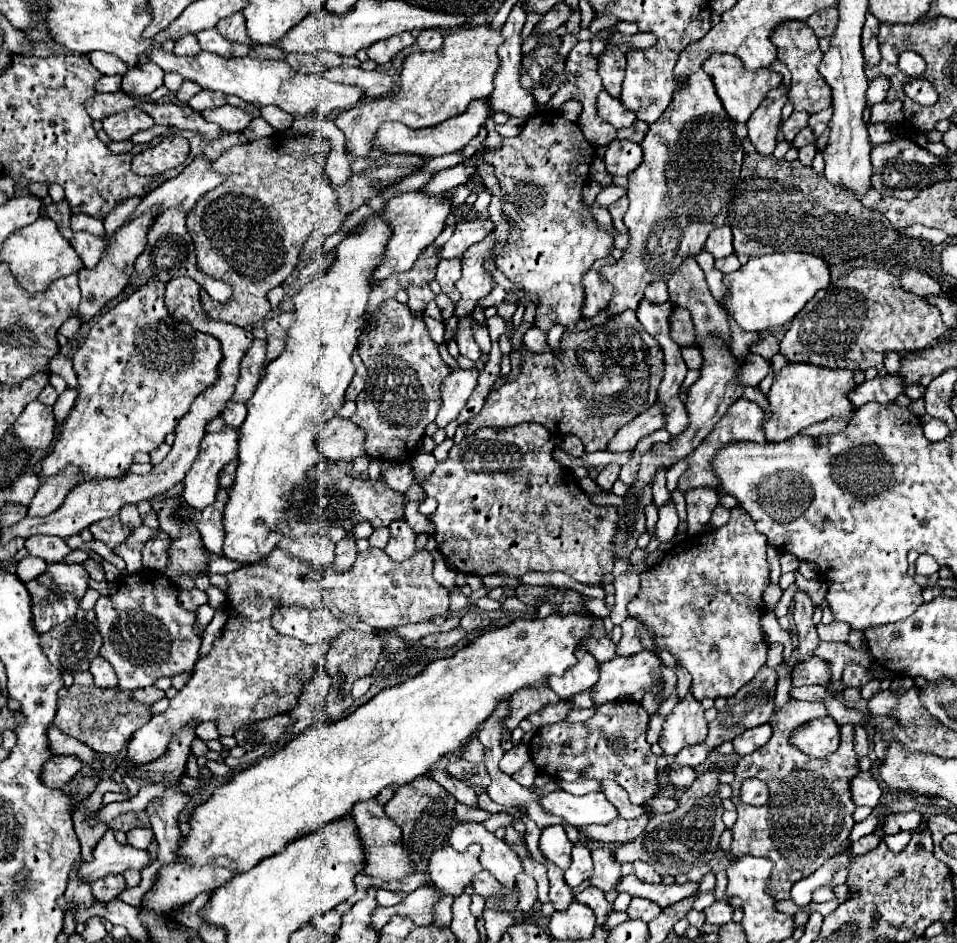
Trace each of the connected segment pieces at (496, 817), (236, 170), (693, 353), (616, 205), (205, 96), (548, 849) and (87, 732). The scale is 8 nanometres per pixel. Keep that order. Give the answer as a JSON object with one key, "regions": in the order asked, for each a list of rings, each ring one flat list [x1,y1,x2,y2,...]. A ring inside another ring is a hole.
{"regions":[[[493,814,489,820,483,822,483,826,485,826,489,832,495,832,497,828,509,826,509,824,511,824,511,816,509,816,509,814]],[[273,134,269,138,235,146,213,164,217,172,229,176,227,182,223,182,215,190,209,190,205,196,201,196,193,212,187,212,187,230,195,246,199,248,201,272,217,280,223,280,233,288,233,296,223,304,211,300,209,294,201,290,201,306,213,320,223,320,243,328,263,320,271,312,267,292,283,284,297,268,299,250,303,242,311,236,311,232,319,230,327,237,341,228,346,216,339,210,335,193,333,200,319,200,319,196,312,197,313,182,319,178,327,178,323,172,323,158,329,154,329,150,331,150,329,140,319,140,315,136,287,138,283,134]],[[695,346,683,347,681,355,688,369,700,369,703,364,703,357]],[[621,198,621,200,617,200,617,202,613,202,613,204,609,206,609,212,611,212,611,218,613,218,613,226,615,226,615,230,621,232,621,234,627,234,627,228,625,228,625,224,623,224,623,216,625,216,625,212,627,212,627,206,629,206,627,198]],[[201,90,199,94,195,94,189,100,189,106,197,112,203,112,207,108,219,108,225,104,225,94,221,92,213,92,213,90]],[[549,826,543,830,539,840,539,850,545,854,545,858,553,864,557,864,561,870,569,868,571,862,571,840,567,838,563,826]],[[69,686,61,688,57,698,57,716,53,724,61,728,67,736,87,744,97,754,119,754,135,730,147,724,151,718,151,708,137,702,119,688,97,688,97,686]]]}

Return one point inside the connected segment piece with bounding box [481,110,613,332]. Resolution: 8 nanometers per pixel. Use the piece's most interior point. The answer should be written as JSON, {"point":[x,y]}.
{"point":[554,239]}

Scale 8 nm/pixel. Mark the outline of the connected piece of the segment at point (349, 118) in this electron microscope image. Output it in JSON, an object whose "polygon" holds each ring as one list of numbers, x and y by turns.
{"polygon":[[483,24,447,34,441,50,413,52,407,56,397,92,357,104,351,110,343,110,335,118,337,128,343,130,347,138,347,150,357,156,365,156,373,150,375,132,383,122,401,122,409,128,427,128,463,114,473,100,489,98,493,92,493,76,499,64,497,48,501,42,501,32,493,30,489,24]]}

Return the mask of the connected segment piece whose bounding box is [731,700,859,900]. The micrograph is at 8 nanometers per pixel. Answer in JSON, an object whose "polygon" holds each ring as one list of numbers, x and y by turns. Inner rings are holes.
{"polygon":[[789,700,785,706,777,708,769,720,769,726,773,728,771,740,757,752,743,756,737,762,737,768,733,768,735,780,731,784,731,788,733,788,731,802,737,806,737,822,731,828,731,832,733,832,731,854,735,858,741,858,745,854,769,858,773,862,773,872,771,872,769,884,765,886,765,892,771,892,771,896,777,900,789,900,791,898,789,892,797,880,813,874,819,866,823,866,835,854,845,852,849,848,849,834,855,826,853,812,857,806,853,804,853,800,849,796,849,780,853,776,857,776,857,772,859,772,859,764,857,764,859,758,853,752,853,726,849,726,849,724,840,726,839,748,835,754,829,754,827,758,809,758,807,754,799,752,797,748,793,748,789,744,789,736,791,736,793,728,797,728,801,722,807,722,817,716,827,716,825,704],[747,778,759,778,769,786,769,802,765,808,753,808,753,806,747,806,741,802,739,788,741,788,741,782]]}

